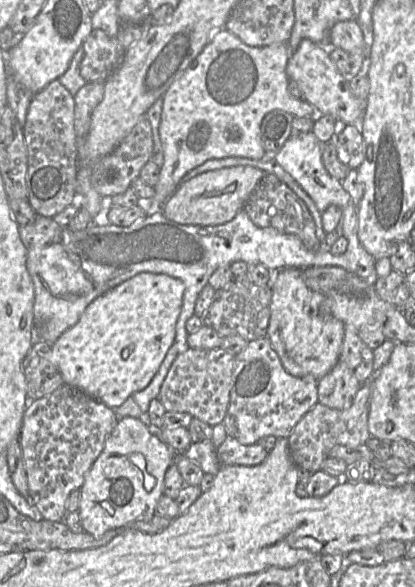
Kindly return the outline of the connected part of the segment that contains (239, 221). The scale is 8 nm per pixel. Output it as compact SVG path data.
M241 209L231 221L217 226L179 224L167 219L160 210L151 210L146 217L128 227L120 227L110 223L106 225L90 224L80 231L72 230L68 226L63 227L53 218L36 215L32 223L19 226L19 234L27 250L26 264L34 285L35 338L50 345L53 345L65 331L78 322L93 300L139 273L163 273L183 281L185 293L182 310L176 325L175 341L150 384L131 396L143 412L139 418L148 426L150 432L159 438L161 429L150 422L149 405L153 399L159 398L161 386L174 360L178 355L189 349L186 323L194 314L197 298L208 284L209 278L215 270L239 260L245 261L247 264L261 263L272 272L278 272L283 268L305 269L310 266L337 266L345 270L348 270L349 267L349 262L344 254L334 255L323 249L310 251L294 234L281 233L273 228L256 226L244 209Z

